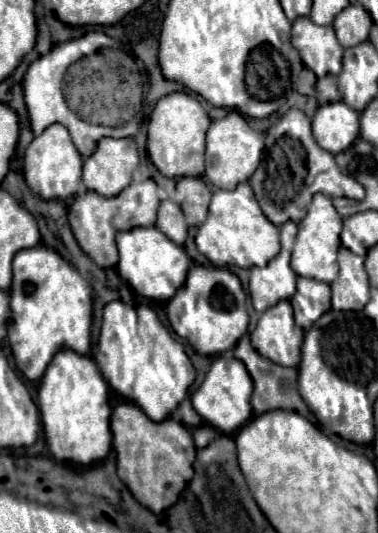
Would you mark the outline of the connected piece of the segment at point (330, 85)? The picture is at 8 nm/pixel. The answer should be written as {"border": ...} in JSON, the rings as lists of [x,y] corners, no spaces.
{"border":[[[323,77],[317,81],[317,101],[319,105],[325,105],[325,103],[333,103],[333,101],[339,101],[341,99],[341,93],[337,89],[337,77]]]}

